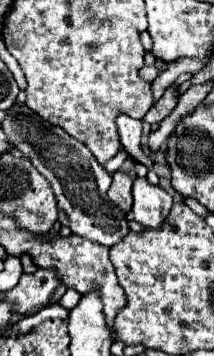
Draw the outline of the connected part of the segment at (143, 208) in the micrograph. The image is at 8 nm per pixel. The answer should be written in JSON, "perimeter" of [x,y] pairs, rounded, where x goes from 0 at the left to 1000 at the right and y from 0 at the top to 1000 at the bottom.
{"perimeter":[[[687,500],[621,506],[621,612],[640,624],[659,624],[687,640],[743,640],[762,629],[762,618],[780,612],[799,579],[808,579],[808,556],[752,522],[696,517]]]}

